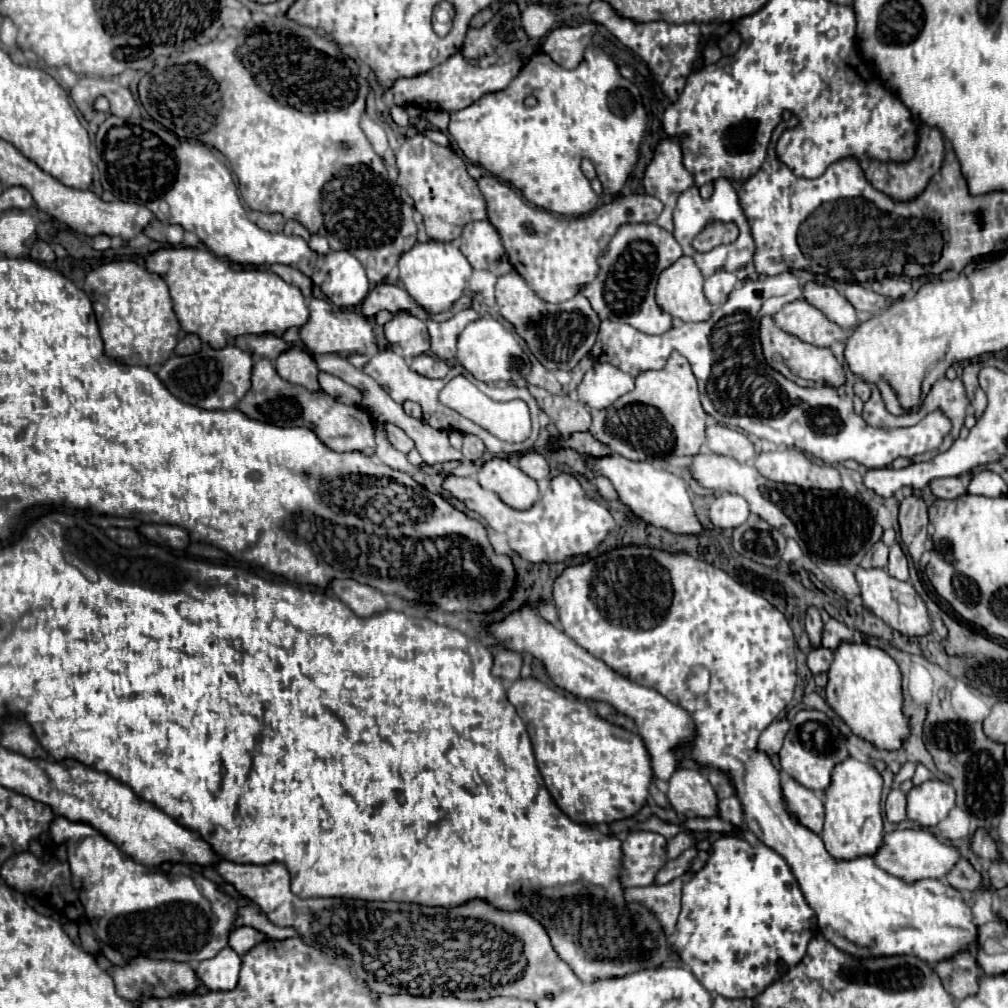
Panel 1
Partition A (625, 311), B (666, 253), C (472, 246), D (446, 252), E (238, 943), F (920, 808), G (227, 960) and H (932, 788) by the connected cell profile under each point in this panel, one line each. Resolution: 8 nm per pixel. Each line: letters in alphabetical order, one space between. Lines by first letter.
A B
C
D
E
F H
G

